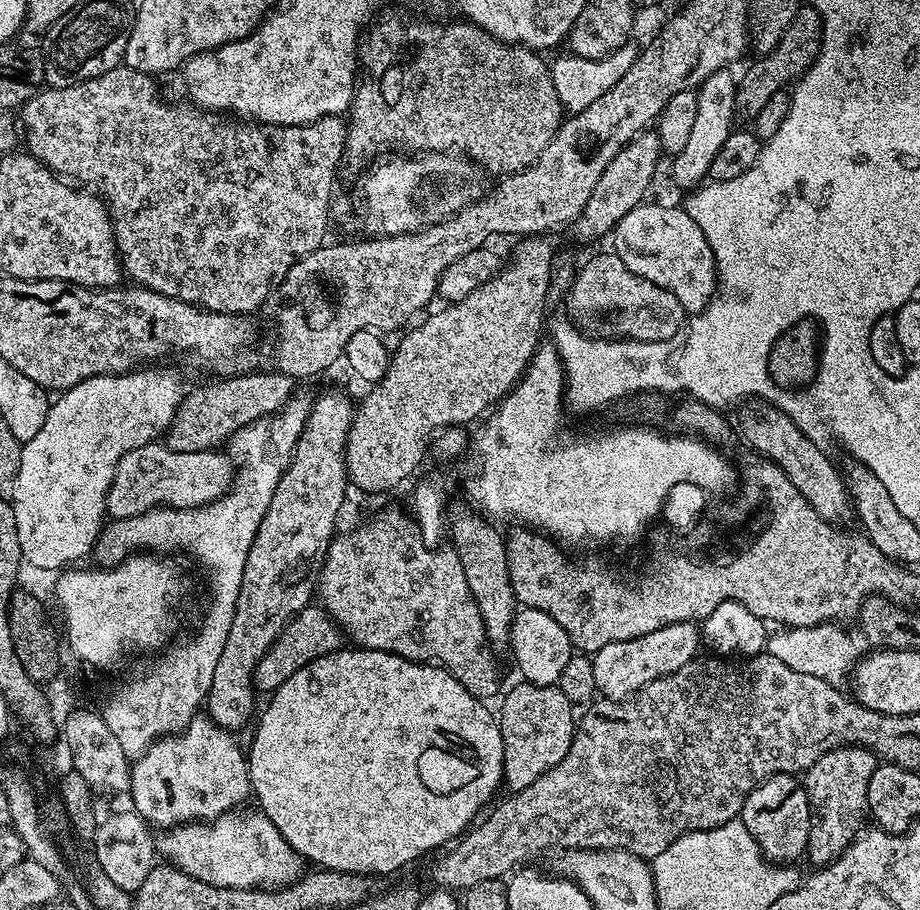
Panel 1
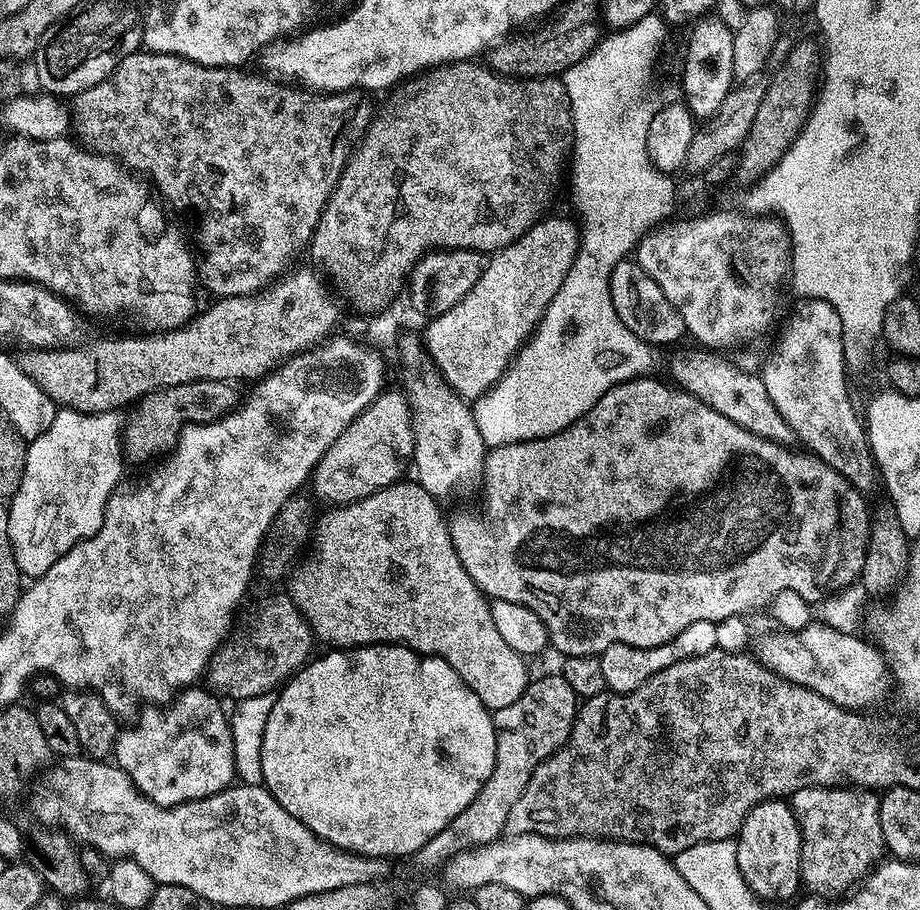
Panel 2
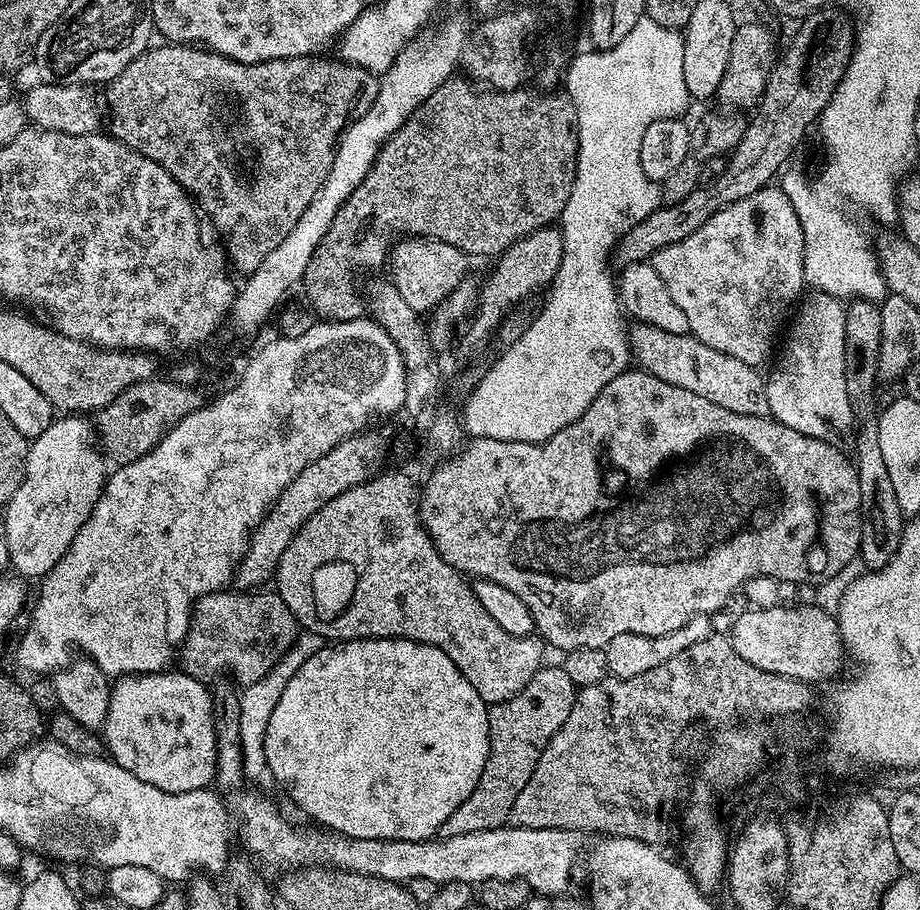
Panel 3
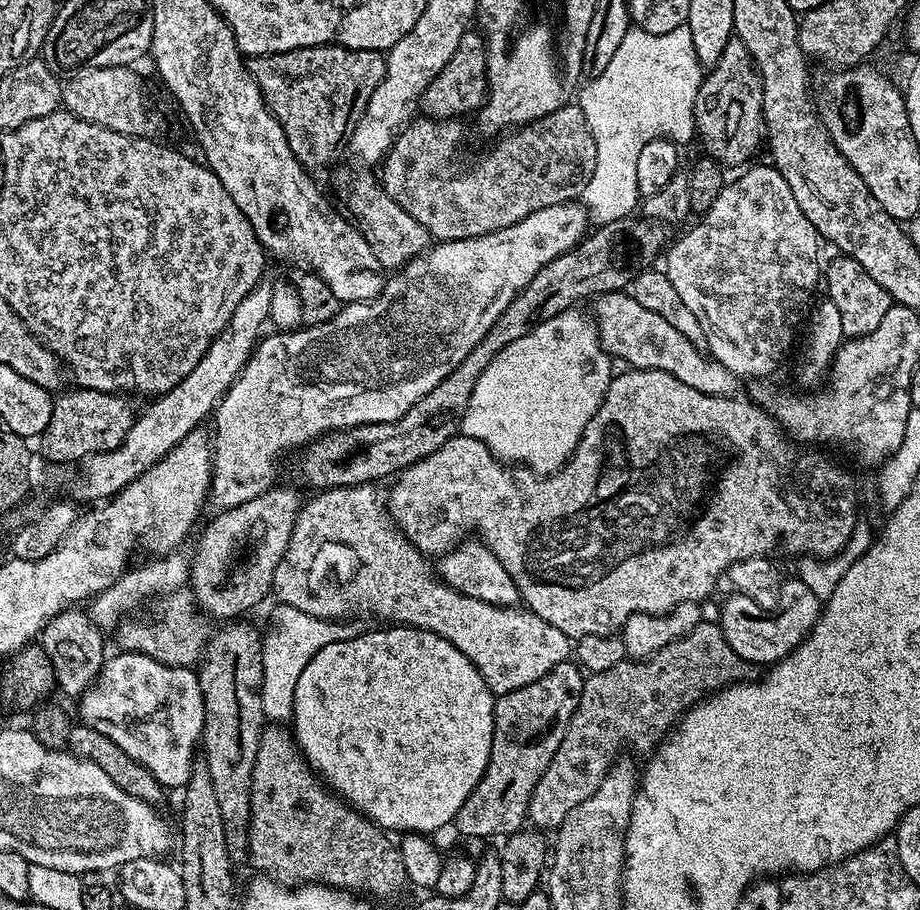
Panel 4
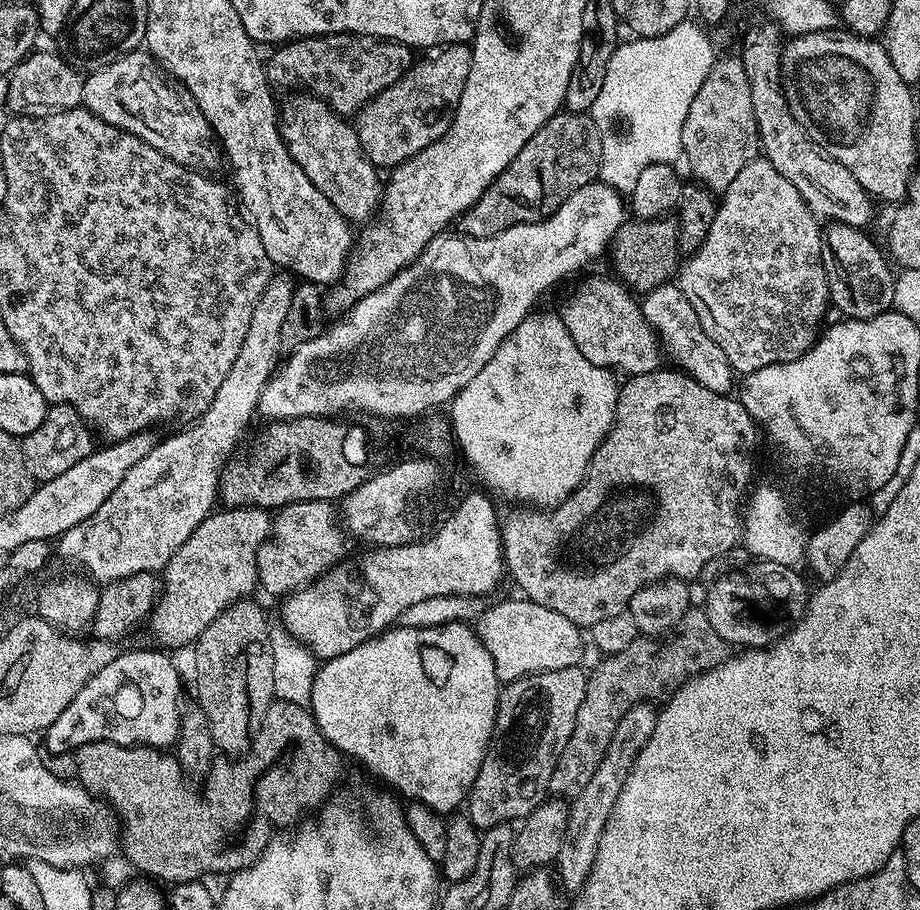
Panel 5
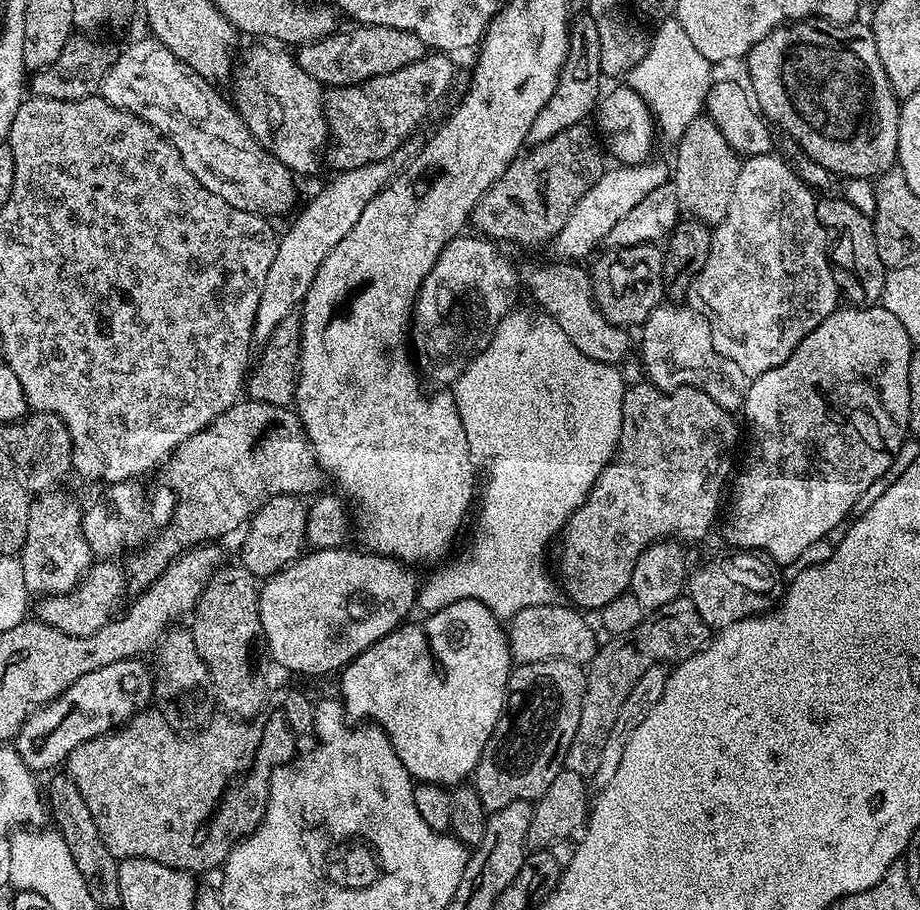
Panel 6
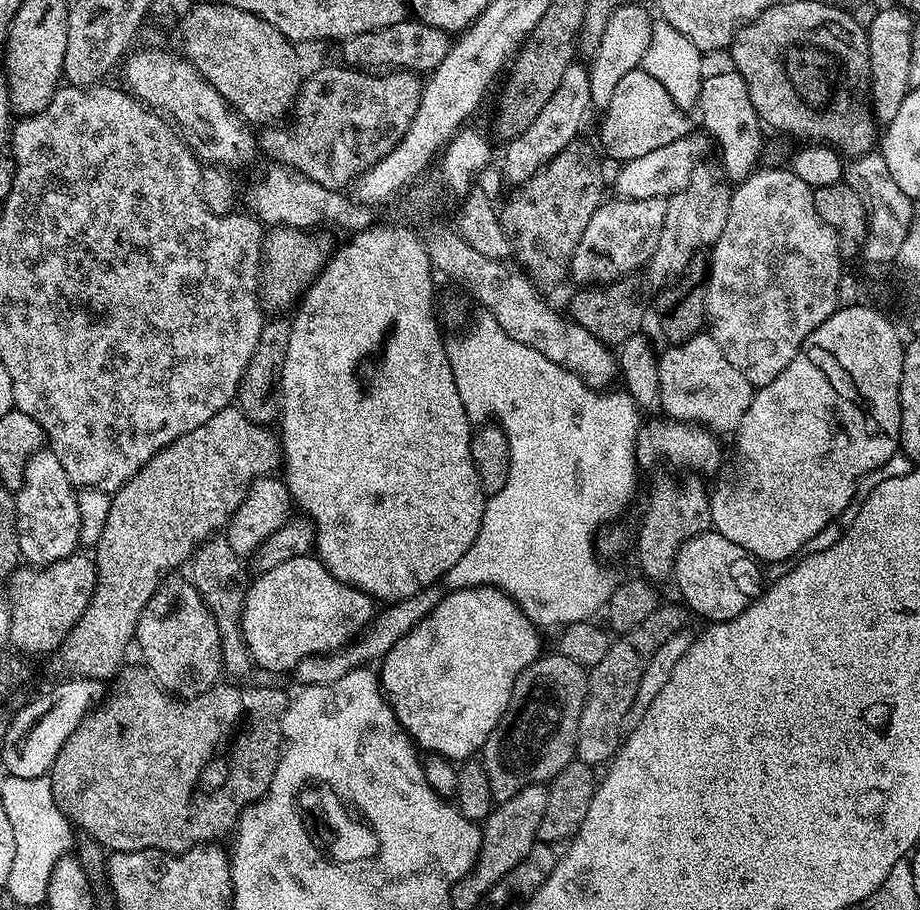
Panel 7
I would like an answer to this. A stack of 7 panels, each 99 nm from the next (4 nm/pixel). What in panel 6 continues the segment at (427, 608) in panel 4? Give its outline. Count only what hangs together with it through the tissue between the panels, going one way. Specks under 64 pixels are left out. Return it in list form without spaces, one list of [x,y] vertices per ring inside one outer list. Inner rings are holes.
[[[301,497],[270,498],[270,502],[263,504],[246,525],[246,531],[243,533],[244,545],[241,546],[240,556],[238,556],[239,563],[258,578],[267,578],[282,571],[286,565],[299,560],[305,551],[304,535],[307,521],[308,509]],[[560,603],[530,606],[511,617],[510,627],[507,629],[508,649],[512,651],[512,658],[516,664],[533,664],[543,660],[562,659],[572,660],[575,664],[584,666],[596,655],[597,629],[595,627],[592,629],[588,625],[588,620],[584,617],[587,615],[583,611],[567,603],[564,603],[565,605]]]

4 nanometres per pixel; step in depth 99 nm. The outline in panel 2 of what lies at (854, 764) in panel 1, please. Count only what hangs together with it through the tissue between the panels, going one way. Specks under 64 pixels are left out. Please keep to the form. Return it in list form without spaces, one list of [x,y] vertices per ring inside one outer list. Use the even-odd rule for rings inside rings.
[[[859,786],[804,788],[795,797],[794,807],[802,834],[801,881],[817,880],[828,888],[838,887],[840,880],[859,881],[885,855],[880,796],[873,789]]]

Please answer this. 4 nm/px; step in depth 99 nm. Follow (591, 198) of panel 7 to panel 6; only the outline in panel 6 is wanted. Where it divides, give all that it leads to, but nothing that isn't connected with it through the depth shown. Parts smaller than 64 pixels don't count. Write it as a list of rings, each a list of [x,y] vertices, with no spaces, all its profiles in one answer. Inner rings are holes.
[[[587,123],[570,126],[570,130],[562,130],[562,134],[554,134],[554,138],[529,147],[513,160],[481,195],[472,210],[471,223],[476,223],[485,237],[496,242],[513,240],[516,244],[544,244],[547,240],[548,243],[555,241],[574,206],[606,171],[601,141],[588,127]]]

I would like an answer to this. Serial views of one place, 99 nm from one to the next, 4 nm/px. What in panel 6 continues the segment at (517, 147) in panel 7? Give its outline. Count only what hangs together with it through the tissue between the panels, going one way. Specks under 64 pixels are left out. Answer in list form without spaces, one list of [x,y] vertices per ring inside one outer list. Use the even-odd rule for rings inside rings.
[[[580,14],[580,16],[571,21],[570,35],[568,38],[568,54],[566,62],[560,66],[560,77],[550,94],[550,100],[542,106],[542,110],[536,112],[534,124],[528,128],[527,143],[535,146],[554,138],[554,134],[562,134],[562,130],[570,130],[570,126],[585,123],[597,111],[597,105],[601,101],[602,89],[600,82],[602,75],[599,68],[599,40],[598,26],[595,24],[595,18],[592,14]]]

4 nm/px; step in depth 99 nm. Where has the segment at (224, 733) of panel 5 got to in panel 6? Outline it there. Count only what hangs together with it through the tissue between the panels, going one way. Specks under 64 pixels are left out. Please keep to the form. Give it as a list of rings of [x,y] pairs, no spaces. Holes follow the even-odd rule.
[[[230,564],[221,566],[210,578],[206,590],[202,590],[200,601],[190,617],[190,631],[202,662],[206,662],[210,670],[217,705],[233,718],[255,718],[261,715],[263,708],[260,707],[270,696],[268,676],[256,653],[262,648],[258,614],[260,589],[258,577],[250,574],[243,564]]]

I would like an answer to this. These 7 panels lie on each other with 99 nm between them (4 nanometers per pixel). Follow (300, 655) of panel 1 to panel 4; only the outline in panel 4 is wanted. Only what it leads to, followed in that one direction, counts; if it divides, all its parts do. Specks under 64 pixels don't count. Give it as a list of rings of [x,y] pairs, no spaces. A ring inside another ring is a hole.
[[[173,591],[165,600],[168,601],[164,604],[164,621],[161,624],[151,624],[148,620],[121,619],[114,629],[117,644],[115,647],[126,652],[149,656],[165,666],[192,668],[199,665],[214,631],[213,625],[208,625],[211,624],[209,617],[200,611],[196,597],[191,591]]]

